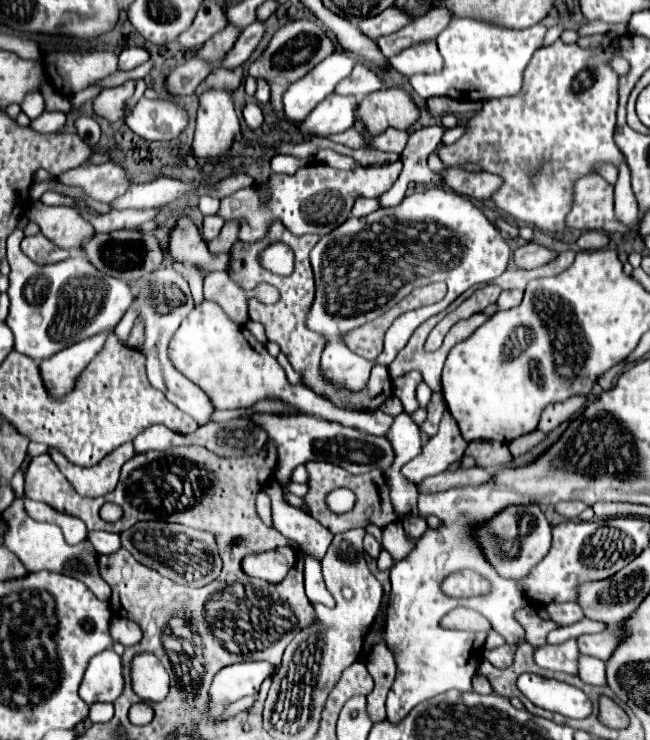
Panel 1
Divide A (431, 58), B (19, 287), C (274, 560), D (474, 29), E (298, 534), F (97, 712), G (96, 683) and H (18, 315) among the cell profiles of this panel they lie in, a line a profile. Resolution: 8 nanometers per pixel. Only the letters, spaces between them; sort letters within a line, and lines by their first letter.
A
B H
C
D
E
F
G

